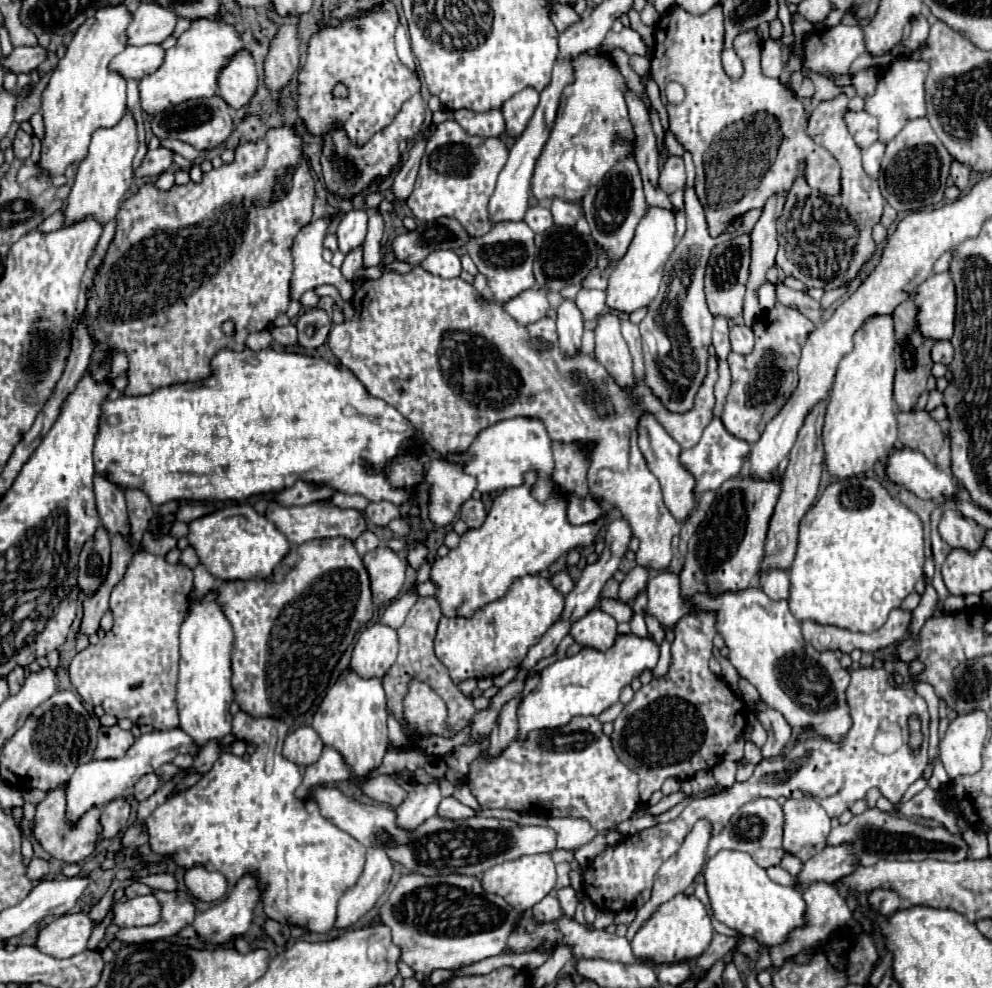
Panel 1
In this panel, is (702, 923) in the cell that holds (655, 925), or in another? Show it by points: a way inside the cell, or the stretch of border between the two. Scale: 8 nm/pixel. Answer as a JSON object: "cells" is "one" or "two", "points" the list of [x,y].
{"cells":"one","points":[[679,916]]}

